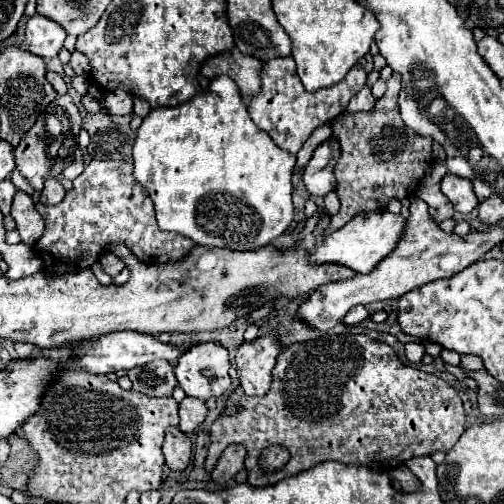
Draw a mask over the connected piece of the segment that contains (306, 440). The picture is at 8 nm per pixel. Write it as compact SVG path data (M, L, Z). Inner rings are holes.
M326 334L316 340L286 346L272 370L272 388L268 390L268 394L242 398L240 408L234 416L220 416L212 424L212 442L204 466L208 472L212 472L226 444L240 442L246 446L248 452L246 468L248 482L252 486L274 484L326 460L368 466L376 472L392 472L410 458L426 456L438 450L448 452L460 438L464 424L466 414L462 408L462 400L446 380L438 378L436 374L426 374L402 364L388 344L374 342L366 334ZM272 444L280 444L290 452L288 464L274 472L264 470L258 462L262 450Z

